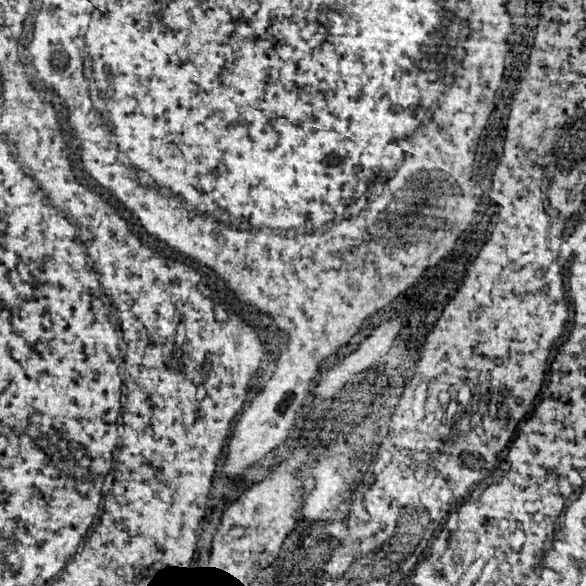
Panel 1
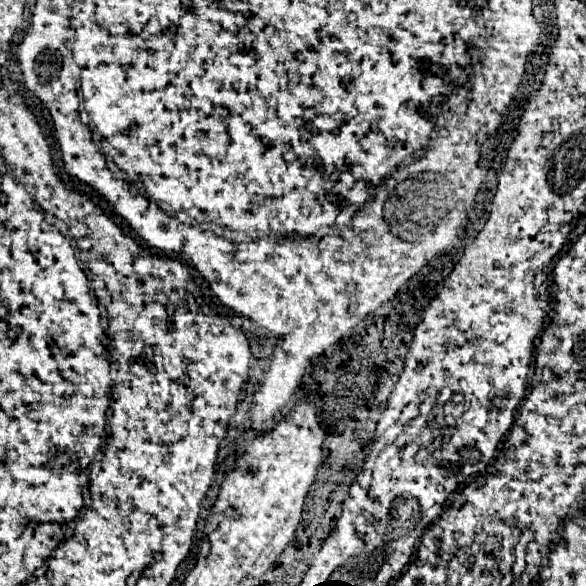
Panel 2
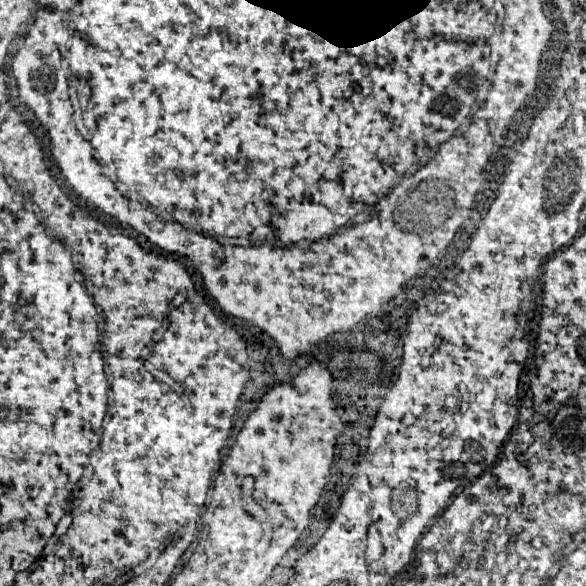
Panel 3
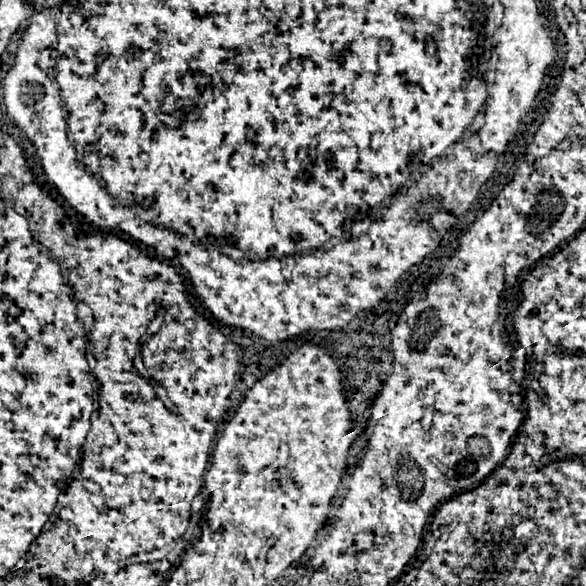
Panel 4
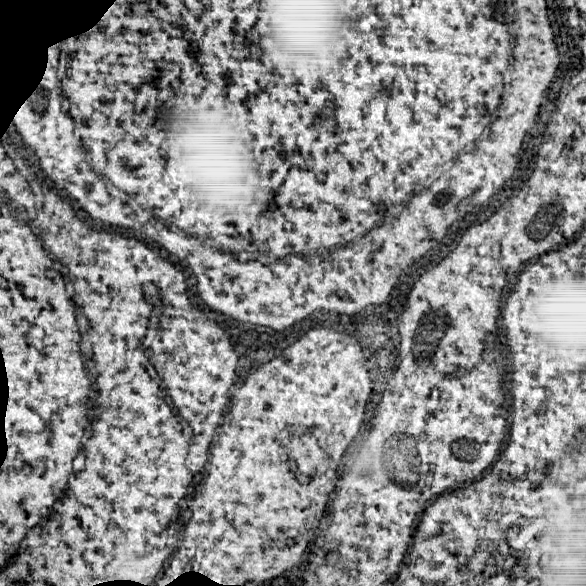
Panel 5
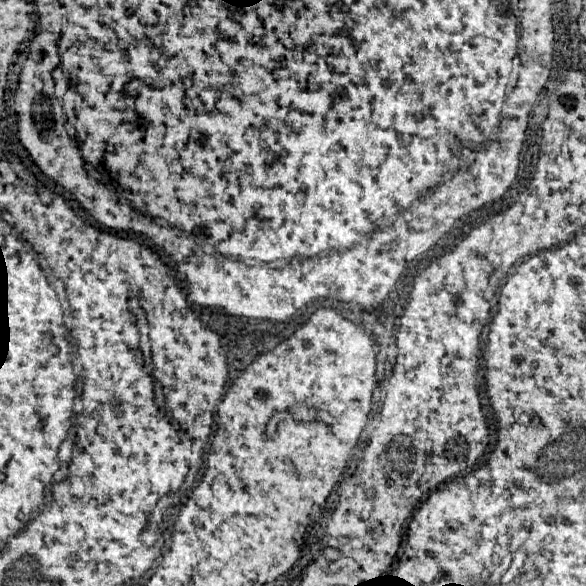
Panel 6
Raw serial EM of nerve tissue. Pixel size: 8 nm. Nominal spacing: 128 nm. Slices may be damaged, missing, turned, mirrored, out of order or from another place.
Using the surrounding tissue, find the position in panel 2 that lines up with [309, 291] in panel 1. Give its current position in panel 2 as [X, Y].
[302, 287]

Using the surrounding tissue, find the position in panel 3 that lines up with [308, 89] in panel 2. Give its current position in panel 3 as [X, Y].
[308, 89]

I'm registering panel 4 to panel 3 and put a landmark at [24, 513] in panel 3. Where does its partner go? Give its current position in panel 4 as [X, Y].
[17, 517]

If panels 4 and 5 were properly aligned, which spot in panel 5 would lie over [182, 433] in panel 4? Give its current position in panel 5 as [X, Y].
[189, 429]

